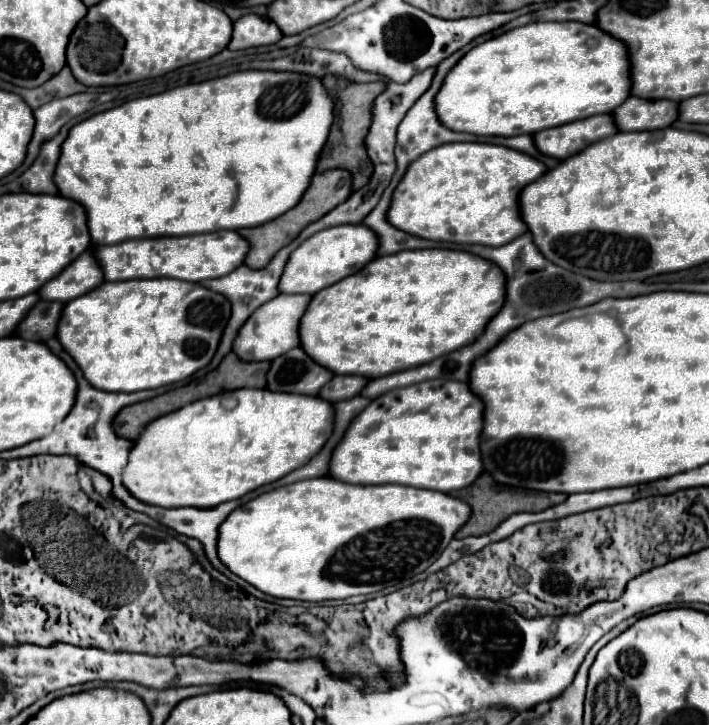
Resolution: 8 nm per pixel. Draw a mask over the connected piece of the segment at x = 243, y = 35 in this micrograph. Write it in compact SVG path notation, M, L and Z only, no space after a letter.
M243 15L233 23L233 37L227 45L227 49L247 49L247 47L259 47L259 45L271 45L281 39L279 27L259 15Z

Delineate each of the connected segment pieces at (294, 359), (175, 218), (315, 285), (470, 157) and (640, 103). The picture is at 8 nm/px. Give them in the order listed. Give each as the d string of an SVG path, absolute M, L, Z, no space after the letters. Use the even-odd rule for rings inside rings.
M295 347L273 359L267 373L267 387L271 391L317 395L319 389L331 381L331 377L333 373L329 369L315 363L301 347Z
M235 71L225 77L209 79L203 83L189 83L159 95L133 99L77 123L69 131L67 141L63 143L63 157L59 159L59 169L55 171L55 185L59 193L71 197L73 201L81 201L81 205L87 209L87 225L91 229L93 245L97 247L141 237L179 237L179 235L211 233L221 229L235 231L243 227L257 227L281 217L301 201L303 193L311 185L311 177L315 175L317 161L329 137L331 125L333 125L333 101L319 77L305 73L291 73L291 71Z
M335 225L315 233L313 237L305 239L289 257L285 271L283 271L283 293L307 293L315 295L317 291L341 281L363 269L363 265L371 263L377 257L379 237L367 229L367 225Z
M447 143L427 151L423 157L413 161L403 177L403 183L393 193L391 209L387 211L389 221L407 233L435 241L455 243L479 243L479 245L503 245L515 237L527 233L527 225L519 213L519 193L525 185L539 179L547 167L517 149L489 145L489 143Z
M627 97L623 105L619 105L613 111L615 125L619 125L621 131L635 131L635 129L663 129L669 127L677 117L675 101L659 99L659 101L647 101L641 97Z

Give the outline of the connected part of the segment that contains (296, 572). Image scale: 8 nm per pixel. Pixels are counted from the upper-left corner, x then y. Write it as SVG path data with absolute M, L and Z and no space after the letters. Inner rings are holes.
M327 475L327 477L297 481L297 483L279 487L279 489L273 489L273 491L263 493L257 499L249 501L247 505L235 509L227 517L227 521L223 521L223 525L219 529L219 559L235 575L239 575L247 583L255 585L259 591L273 595L273 597L315 601L315 603L327 601L327 599L347 599L347 597L353 597L353 595L367 595L367 593L383 591L385 587L397 585L401 581L413 579L415 575L423 573L433 561L439 559L443 549L449 545L449 541L455 537L455 533L467 523L469 517L471 517L471 507L465 501L451 497L447 493L441 493L441 491L427 491L427 489L417 489L417 487L407 487L407 485L397 485L397 483L389 483L389 485L351 485L351 483L343 483L343 481L337 481L337 479Z

